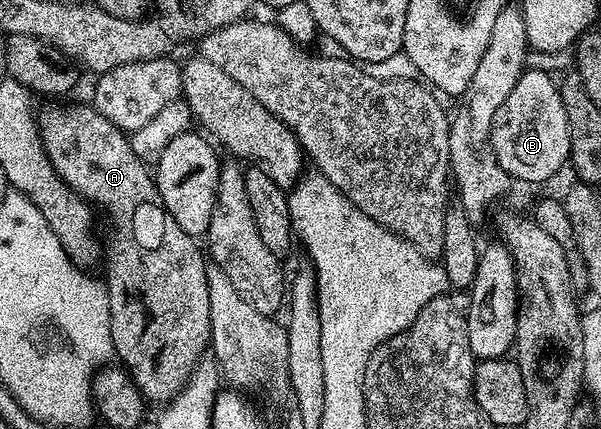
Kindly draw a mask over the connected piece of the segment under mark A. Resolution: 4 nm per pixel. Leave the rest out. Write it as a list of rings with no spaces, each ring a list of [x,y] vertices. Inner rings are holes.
[[[55,102],[52,108],[47,108],[38,113],[39,133],[43,139],[45,150],[49,154],[49,162],[53,162],[53,170],[68,184],[81,199],[94,206],[100,213],[107,215],[107,220],[111,223],[111,237],[105,240],[105,264],[107,260],[107,276],[105,283],[107,286],[107,297],[109,298],[109,314],[111,315],[111,337],[115,346],[115,356],[121,361],[122,367],[131,376],[132,382],[139,388],[145,401],[158,406],[166,405],[174,396],[182,392],[187,380],[195,372],[195,367],[204,359],[211,342],[211,319],[209,318],[209,290],[207,289],[207,270],[209,267],[208,257],[204,249],[197,245],[196,237],[190,236],[174,221],[174,218],[166,210],[165,202],[162,201],[158,192],[156,177],[152,169],[133,150],[128,133],[121,131],[117,126],[97,111],[90,103],[87,104],[63,104],[67,102]]]

